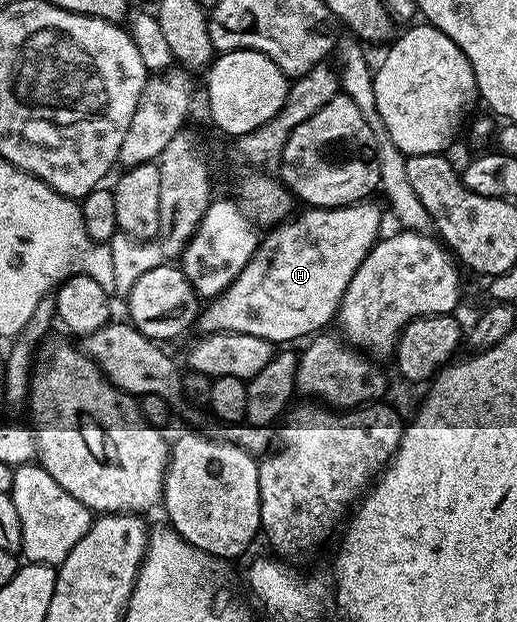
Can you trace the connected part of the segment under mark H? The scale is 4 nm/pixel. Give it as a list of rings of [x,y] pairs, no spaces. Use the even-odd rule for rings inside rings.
[[[372,202],[346,204],[340,208],[304,207],[299,217],[288,218],[276,225],[259,241],[259,249],[253,258],[237,274],[237,278],[225,291],[210,301],[197,317],[200,333],[232,332],[253,334],[253,338],[265,338],[270,344],[287,346],[290,340],[302,341],[322,333],[327,323],[336,319],[339,303],[353,282],[353,274],[369,254],[369,250],[380,239],[379,223],[383,216]]]

